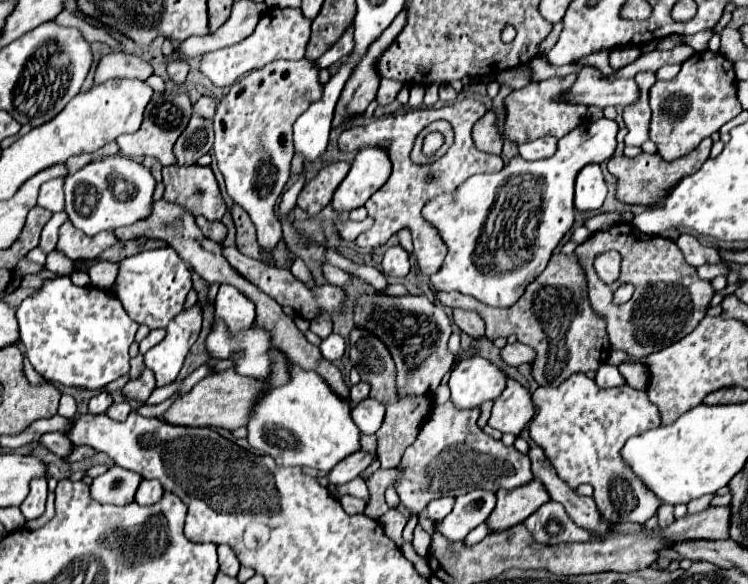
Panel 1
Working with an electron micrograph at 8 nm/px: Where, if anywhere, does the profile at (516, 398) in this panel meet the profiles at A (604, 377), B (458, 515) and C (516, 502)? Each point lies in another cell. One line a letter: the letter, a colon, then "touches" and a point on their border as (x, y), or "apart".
A: apart
B: apart
C: apart

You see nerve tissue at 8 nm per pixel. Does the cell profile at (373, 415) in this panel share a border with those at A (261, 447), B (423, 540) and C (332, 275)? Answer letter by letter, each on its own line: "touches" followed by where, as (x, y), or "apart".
A: touches (353, 421)
B: apart
C: apart

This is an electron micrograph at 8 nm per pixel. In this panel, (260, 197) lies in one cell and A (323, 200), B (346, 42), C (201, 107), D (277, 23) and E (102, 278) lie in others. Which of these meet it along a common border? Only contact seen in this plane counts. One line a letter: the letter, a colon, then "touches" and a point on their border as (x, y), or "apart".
A: apart
B: touches (315, 66)
C: touches (216, 109)
D: touches (265, 66)
E: apart

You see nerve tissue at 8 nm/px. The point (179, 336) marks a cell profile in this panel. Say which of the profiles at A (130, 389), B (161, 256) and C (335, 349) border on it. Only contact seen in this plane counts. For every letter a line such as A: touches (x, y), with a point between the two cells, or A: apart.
A: touches (153, 375)
B: touches (175, 316)
C: apart

